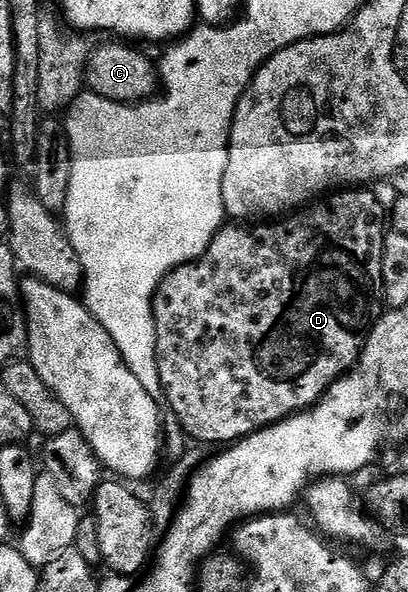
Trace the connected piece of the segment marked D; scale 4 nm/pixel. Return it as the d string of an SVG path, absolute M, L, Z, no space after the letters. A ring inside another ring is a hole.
M343 188L338 192L332 193L326 200L316 201L314 204L308 205L306 208L284 217L282 220L271 220L266 224L255 224L252 225L255 226L252 230L246 230L243 226L246 225L224 224L213 236L213 240L209 244L209 248L206 252L201 255L196 262L187 262L184 266L178 266L176 270L164 276L161 280L161 284L157 288L157 292L151 298L151 303L153 304L153 324L155 325L155 335L157 336L155 363L159 369L159 379L163 385L163 394L165 395L165 399L167 398L168 404L171 405L172 412L176 414L172 415L177 419L179 425L182 426L184 435L186 435L188 439L196 438L199 442L223 442L219 444L234 444L241 438L247 438L250 434L256 434L258 430L264 430L266 426L271 426L274 422L279 422L283 418L289 418L291 415L299 413L300 410L306 410L307 407L315 405L315 403L322 398L327 389L329 389L338 378L342 378L344 373L350 371L351 367L358 362L359 354L363 350L363 345L367 342L368 334L370 334L376 322L378 322L381 317L379 302L381 306L381 295L383 293L383 273L381 272L381 264L383 263L383 239L385 237L385 208L377 200L374 189Z

